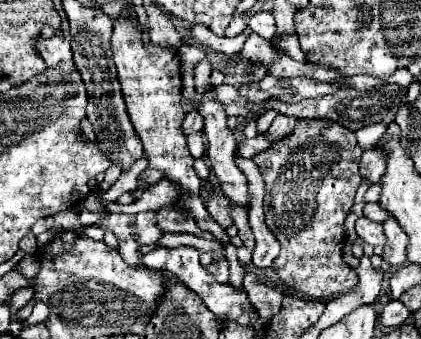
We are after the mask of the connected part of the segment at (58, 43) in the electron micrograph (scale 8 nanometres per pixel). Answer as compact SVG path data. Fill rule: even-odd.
M38 35L36 51L46 61L48 67L54 67L58 63L72 63L72 49L70 49L70 43L64 37L56 35L52 39L42 39Z

